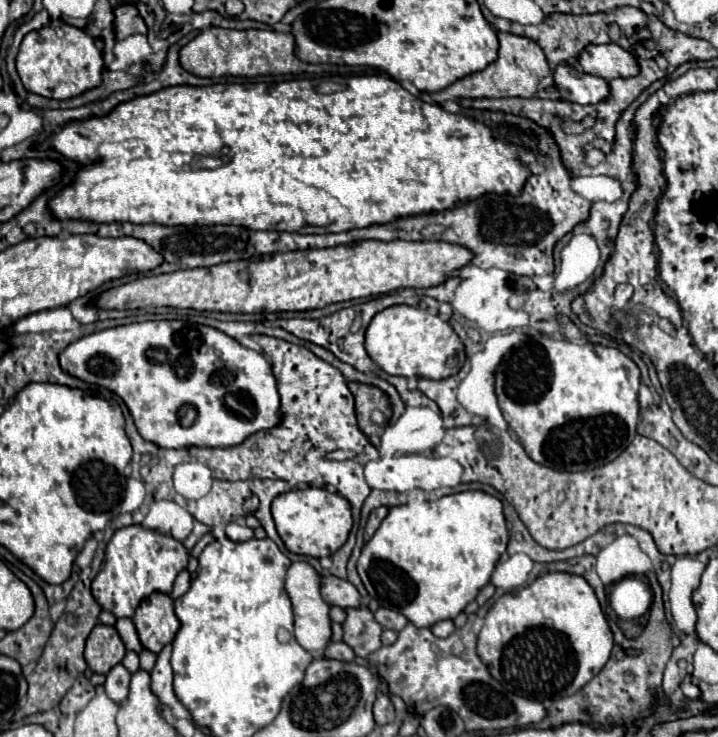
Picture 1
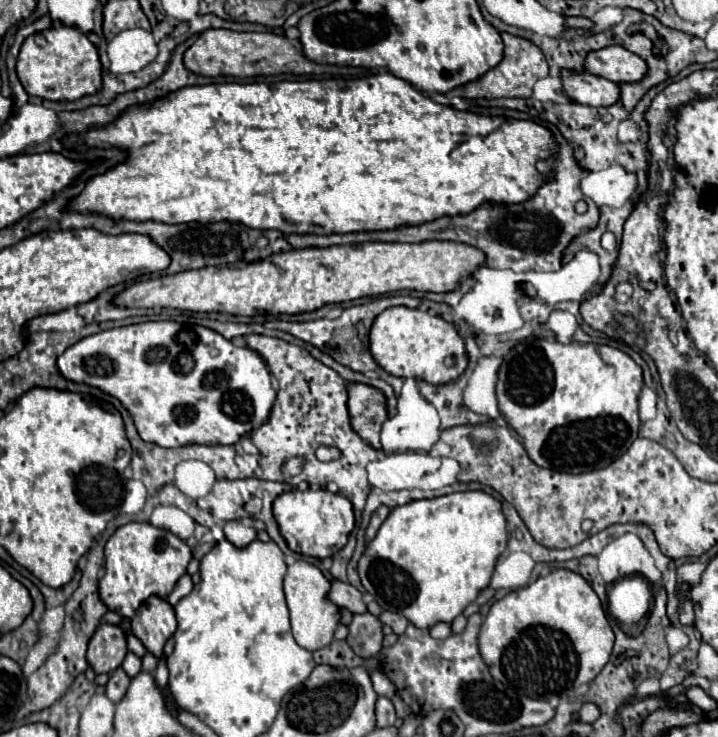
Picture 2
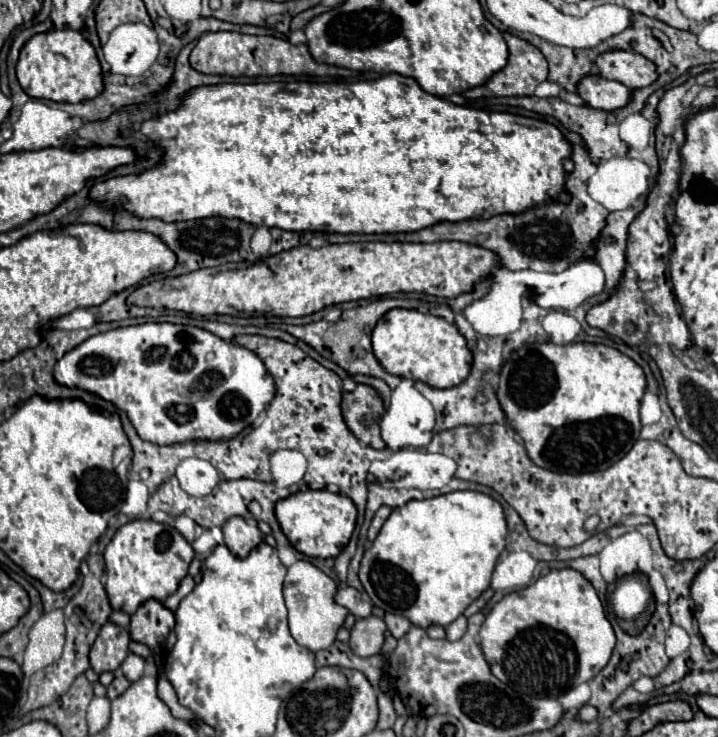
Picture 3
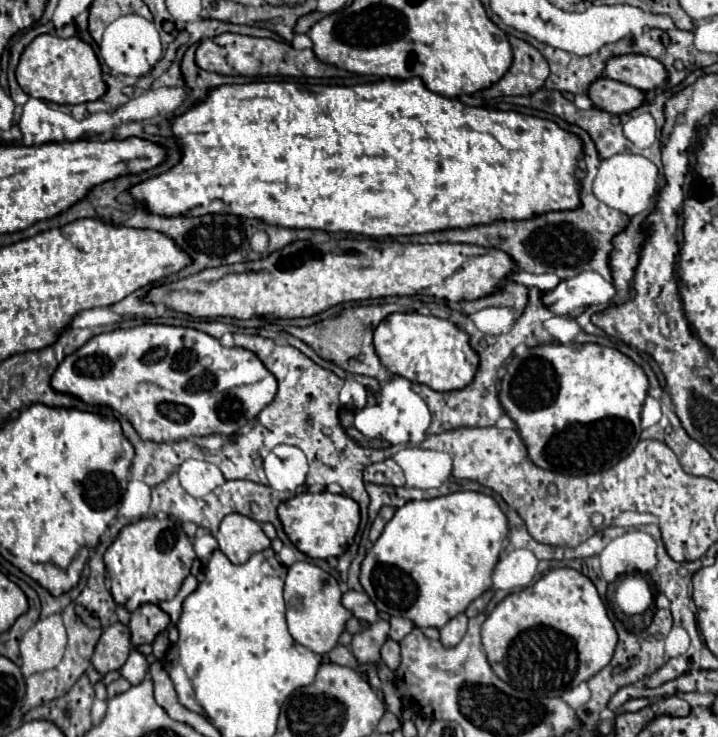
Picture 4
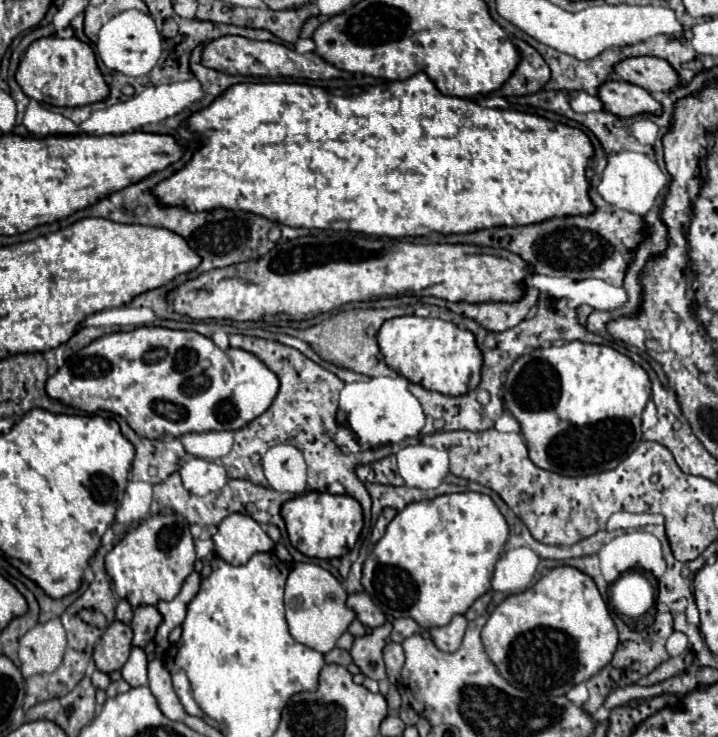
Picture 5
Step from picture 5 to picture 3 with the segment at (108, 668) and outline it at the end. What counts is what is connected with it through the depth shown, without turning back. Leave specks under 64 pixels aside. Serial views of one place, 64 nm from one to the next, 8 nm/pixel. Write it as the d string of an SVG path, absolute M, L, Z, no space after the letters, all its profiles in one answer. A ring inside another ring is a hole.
M108 622L102 626L92 650L90 650L90 664L94 672L114 672L124 658L128 656L128 644L130 644L130 634L126 628Z

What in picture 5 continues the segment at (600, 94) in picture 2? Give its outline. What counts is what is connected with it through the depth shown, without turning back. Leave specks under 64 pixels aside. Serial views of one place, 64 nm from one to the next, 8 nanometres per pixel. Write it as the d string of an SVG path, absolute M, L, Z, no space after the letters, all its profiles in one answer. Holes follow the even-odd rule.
M624 80L604 82L598 90L598 98L608 112L622 118L632 118L638 114L662 114L662 104L648 90L628 84Z

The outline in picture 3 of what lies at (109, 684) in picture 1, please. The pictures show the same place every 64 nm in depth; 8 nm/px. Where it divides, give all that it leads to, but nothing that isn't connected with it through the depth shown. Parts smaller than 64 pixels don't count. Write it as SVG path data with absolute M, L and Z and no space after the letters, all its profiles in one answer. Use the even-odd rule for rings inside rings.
M116 670L114 674L116 674L116 678L114 678L112 684L108 686L108 698L110 698L110 700L114 700L116 696L120 696L120 694L130 686L130 682L126 680L126 676L124 676L120 670Z

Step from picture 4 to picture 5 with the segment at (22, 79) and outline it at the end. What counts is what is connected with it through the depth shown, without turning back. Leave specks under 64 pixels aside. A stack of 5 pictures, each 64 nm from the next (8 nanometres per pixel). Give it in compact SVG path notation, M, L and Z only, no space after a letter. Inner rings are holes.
M48 36L34 40L20 60L16 82L28 98L50 106L86 106L104 102L110 94L90 44L80 42L78 38L62 40L58 36Z

